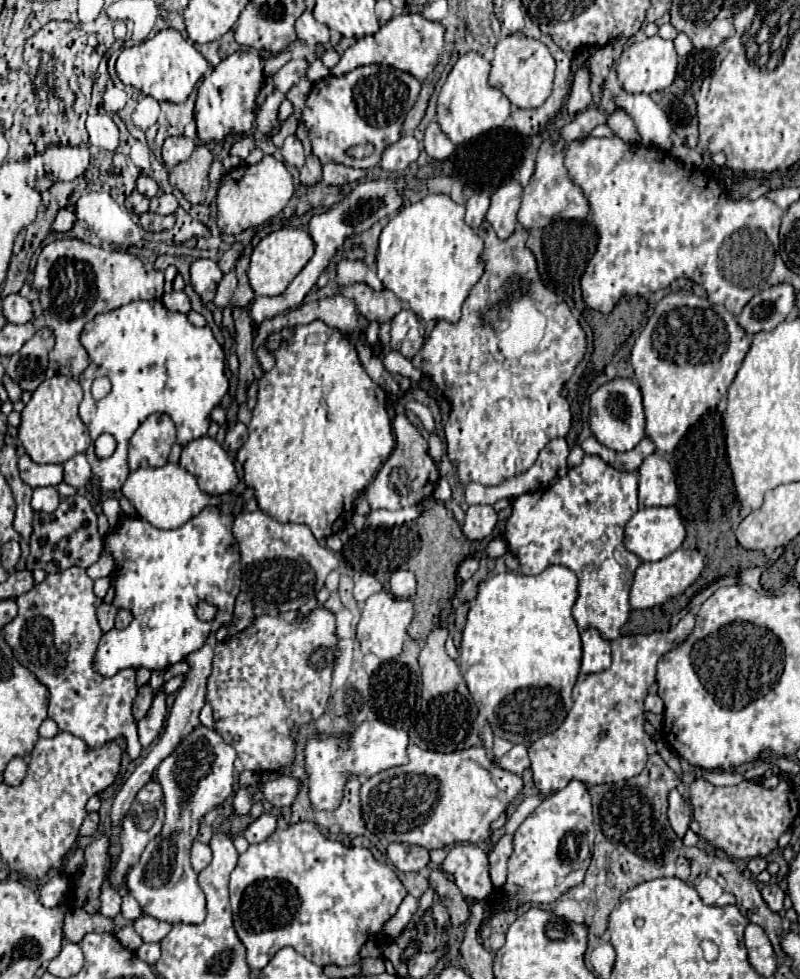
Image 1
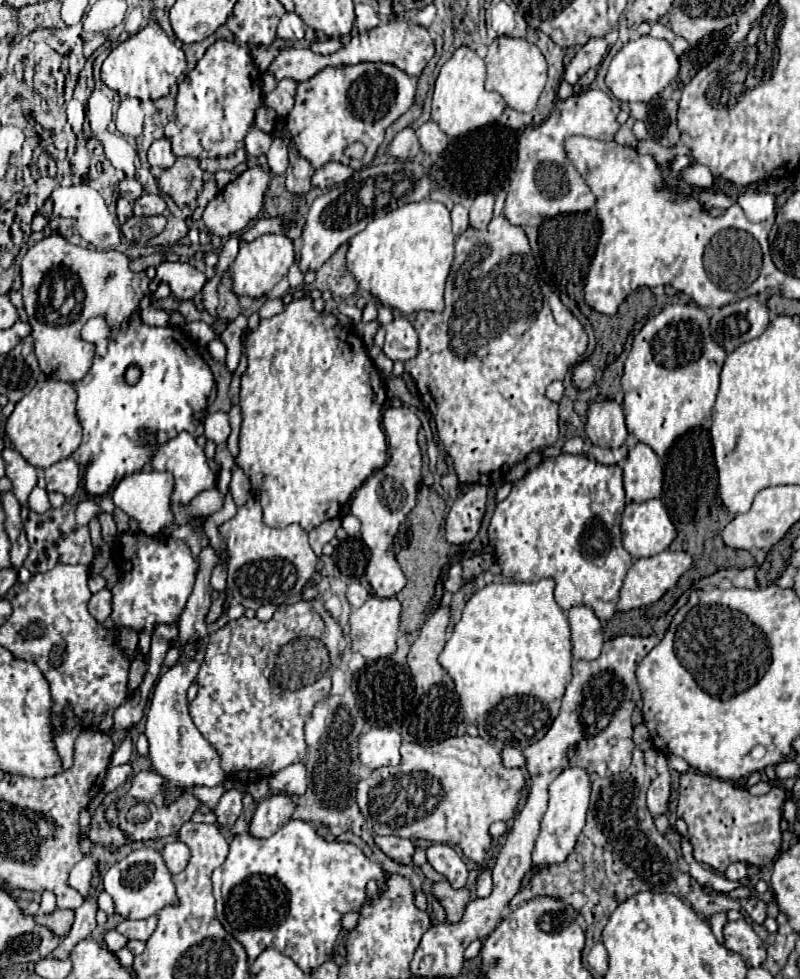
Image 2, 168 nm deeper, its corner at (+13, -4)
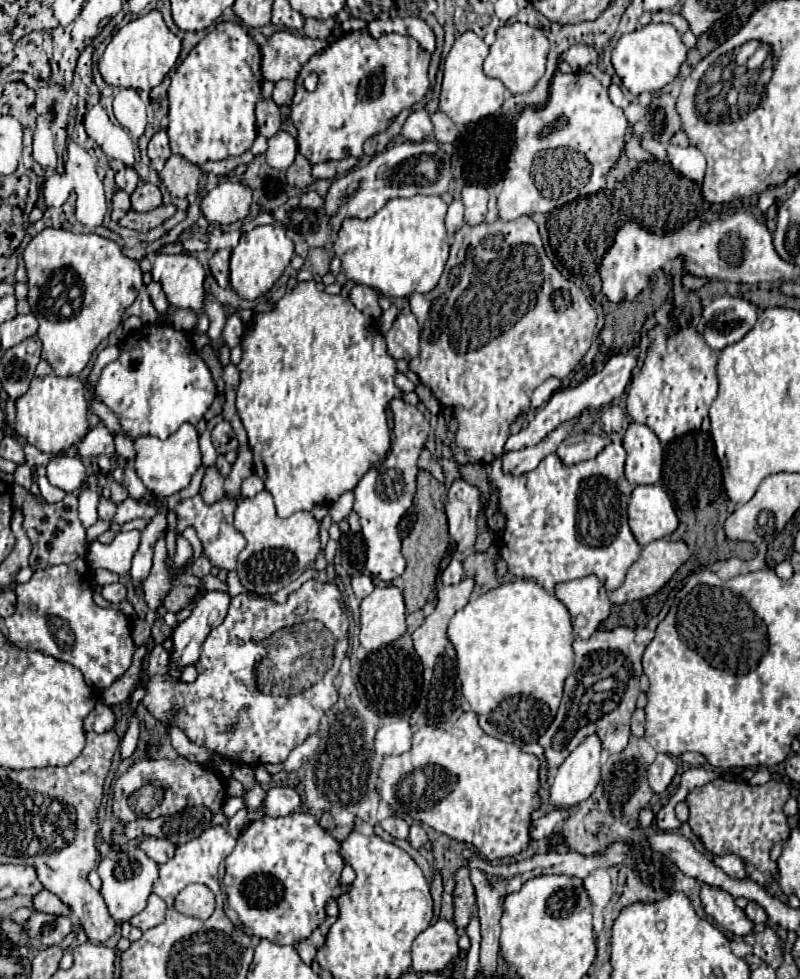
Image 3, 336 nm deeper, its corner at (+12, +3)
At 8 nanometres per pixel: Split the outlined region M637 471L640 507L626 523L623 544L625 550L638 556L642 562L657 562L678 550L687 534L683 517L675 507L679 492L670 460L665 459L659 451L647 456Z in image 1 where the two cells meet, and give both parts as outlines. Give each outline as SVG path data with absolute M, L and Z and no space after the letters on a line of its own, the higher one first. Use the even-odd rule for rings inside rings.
M657 451L654 455L647 456L637 471L640 506L675 507L679 492L670 460Z
M643 507L626 523L623 544L625 550L638 556L642 562L657 562L681 547L687 531L685 522L676 507Z

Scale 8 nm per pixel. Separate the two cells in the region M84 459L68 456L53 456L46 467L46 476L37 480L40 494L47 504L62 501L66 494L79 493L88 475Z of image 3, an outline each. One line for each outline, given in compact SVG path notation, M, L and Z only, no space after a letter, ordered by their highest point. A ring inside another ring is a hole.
M53 456L46 467L46 478L51 485L62 489L65 493L79 493L88 475L84 459L68 456Z
M45 476L38 477L37 483L37 485L39 485L40 494L43 499L47 501L47 504L58 503L58 501L62 501L67 494L65 491L62 491L62 489L51 485Z

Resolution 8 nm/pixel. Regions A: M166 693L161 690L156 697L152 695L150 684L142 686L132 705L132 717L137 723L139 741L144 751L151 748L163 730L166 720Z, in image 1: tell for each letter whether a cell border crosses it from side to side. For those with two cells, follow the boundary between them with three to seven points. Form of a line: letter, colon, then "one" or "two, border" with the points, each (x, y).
A: two, border (154, 697), (145, 714), (136, 722)

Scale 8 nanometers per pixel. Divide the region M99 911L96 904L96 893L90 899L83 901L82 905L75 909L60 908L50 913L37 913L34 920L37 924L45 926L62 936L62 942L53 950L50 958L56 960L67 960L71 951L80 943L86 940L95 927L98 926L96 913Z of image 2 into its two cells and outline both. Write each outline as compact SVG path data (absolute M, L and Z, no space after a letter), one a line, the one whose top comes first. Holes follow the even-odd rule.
M96 893L90 899L83 901L82 905L74 909L74 922L67 936L62 937L62 942L53 950L50 958L56 960L67 960L70 958L71 951L80 943L86 940L95 927L98 926L96 913L99 911L96 904Z
M60 908L50 913L37 913L34 917L37 924L45 926L57 933L57 936L67 936L74 922L74 909Z

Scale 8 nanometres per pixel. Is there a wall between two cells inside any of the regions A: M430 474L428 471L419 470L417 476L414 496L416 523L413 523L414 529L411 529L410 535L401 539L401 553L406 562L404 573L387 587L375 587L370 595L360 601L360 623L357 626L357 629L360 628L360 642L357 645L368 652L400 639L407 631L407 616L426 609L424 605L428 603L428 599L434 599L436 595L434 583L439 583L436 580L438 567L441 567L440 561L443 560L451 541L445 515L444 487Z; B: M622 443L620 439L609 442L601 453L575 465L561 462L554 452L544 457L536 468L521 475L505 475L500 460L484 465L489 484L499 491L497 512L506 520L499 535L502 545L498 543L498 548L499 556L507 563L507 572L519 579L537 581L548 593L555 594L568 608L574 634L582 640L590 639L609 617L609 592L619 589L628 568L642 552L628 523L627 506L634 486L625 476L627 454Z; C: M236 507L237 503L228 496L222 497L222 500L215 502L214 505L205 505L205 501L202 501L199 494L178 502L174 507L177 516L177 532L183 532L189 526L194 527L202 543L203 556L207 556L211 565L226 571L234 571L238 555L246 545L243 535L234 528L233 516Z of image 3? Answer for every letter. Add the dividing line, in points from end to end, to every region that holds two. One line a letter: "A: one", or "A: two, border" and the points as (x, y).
A: two, border (393, 584), (402, 593), (404, 612), (407, 615)
B: two, border (608, 592), (601, 582), (593, 574), (590, 574), (560, 582), (554, 588), (555, 593)
C: one

